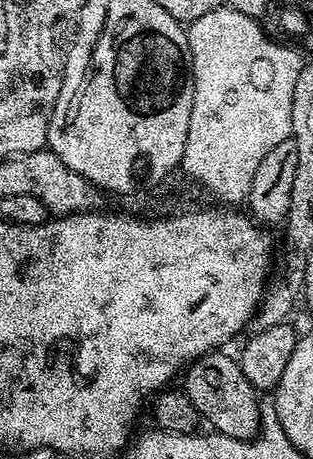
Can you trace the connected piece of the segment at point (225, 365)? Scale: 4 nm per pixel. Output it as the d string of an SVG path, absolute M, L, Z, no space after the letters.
M213 352L204 354L201 358L196 359L191 366L183 371L182 389L184 394L190 400L190 404L198 411L201 419L205 423L209 422L211 429L217 434L225 434L231 438L238 438L244 441L251 440L260 433L260 408L261 399L258 397L258 391L252 387L250 380L246 380L246 376L242 372L239 361L235 357L232 358L228 352Z

